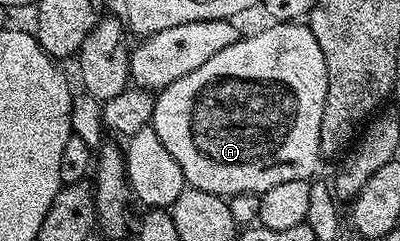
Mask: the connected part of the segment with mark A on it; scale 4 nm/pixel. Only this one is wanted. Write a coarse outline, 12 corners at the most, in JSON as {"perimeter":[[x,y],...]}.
{"perimeter":[[305,22],[239,37],[154,100],[196,189],[314,171],[328,73]]}

